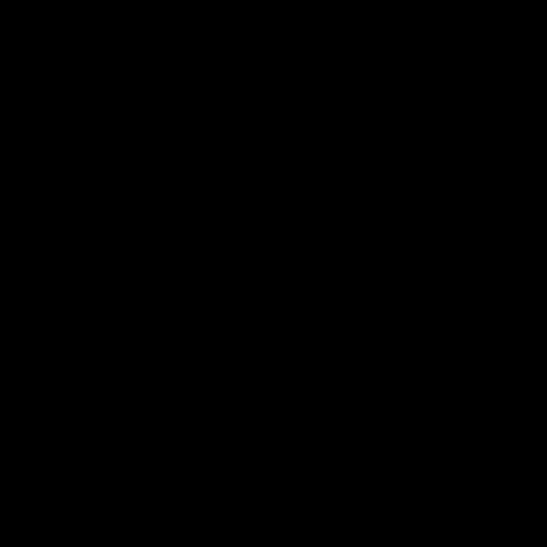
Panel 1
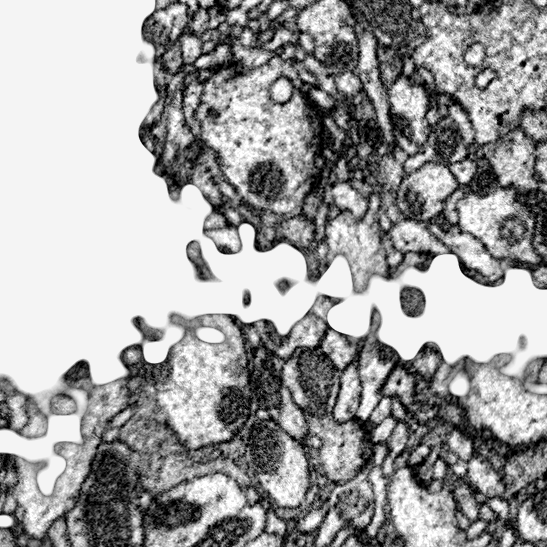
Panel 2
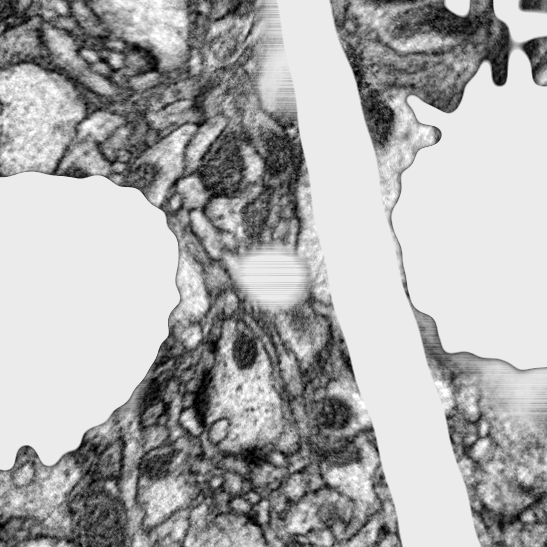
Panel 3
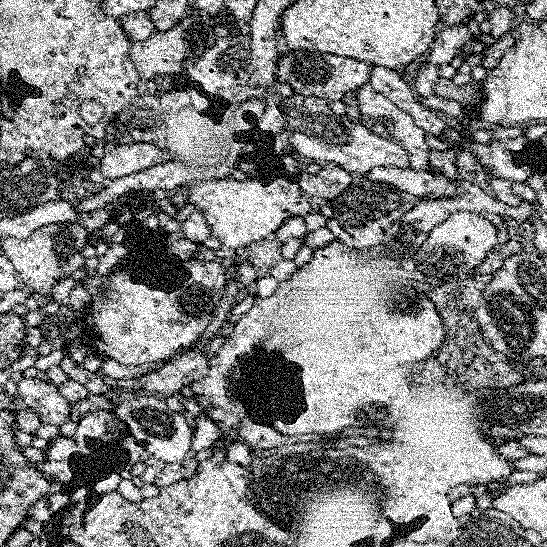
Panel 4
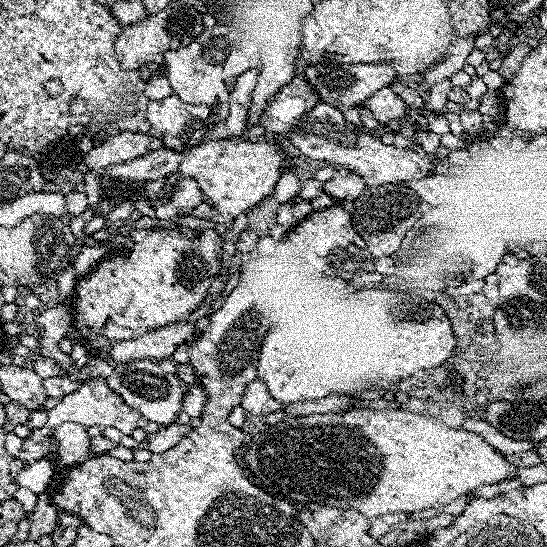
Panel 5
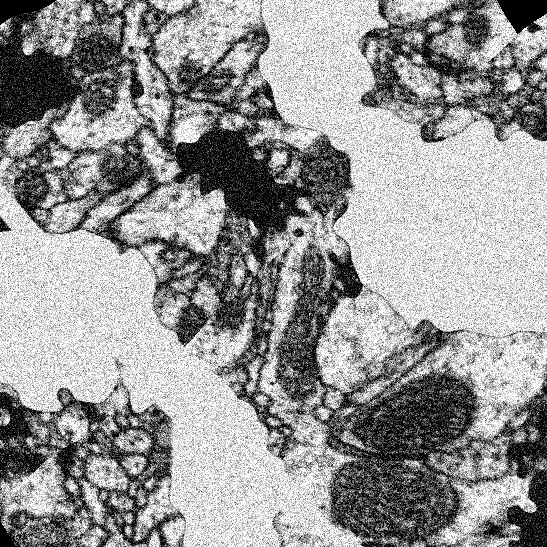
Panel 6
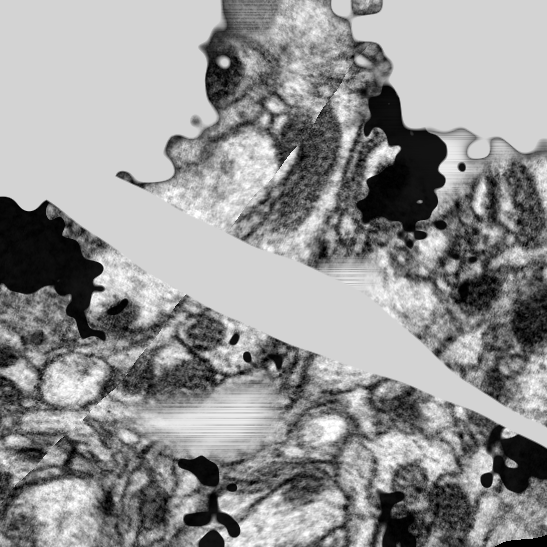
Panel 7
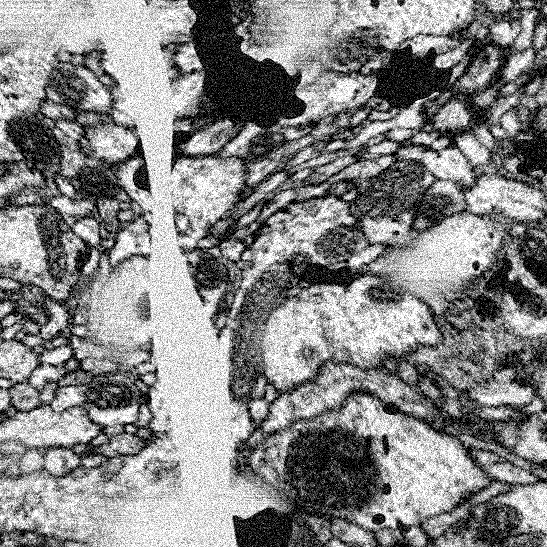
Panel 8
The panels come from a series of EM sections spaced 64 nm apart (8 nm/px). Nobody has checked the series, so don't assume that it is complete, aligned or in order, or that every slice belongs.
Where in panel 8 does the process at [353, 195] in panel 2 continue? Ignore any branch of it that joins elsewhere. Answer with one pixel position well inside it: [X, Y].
[136, 240]

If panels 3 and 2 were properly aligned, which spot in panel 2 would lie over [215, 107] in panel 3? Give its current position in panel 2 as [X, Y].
[346, 438]

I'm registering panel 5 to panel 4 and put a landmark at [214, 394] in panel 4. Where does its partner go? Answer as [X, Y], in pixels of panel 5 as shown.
[212, 360]

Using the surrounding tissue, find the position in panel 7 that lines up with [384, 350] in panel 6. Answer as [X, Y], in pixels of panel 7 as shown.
[198, 171]

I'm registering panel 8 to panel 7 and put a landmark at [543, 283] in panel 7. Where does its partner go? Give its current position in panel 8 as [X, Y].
[36, 174]

